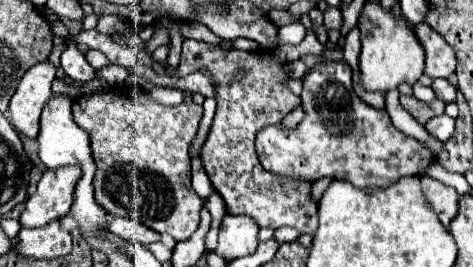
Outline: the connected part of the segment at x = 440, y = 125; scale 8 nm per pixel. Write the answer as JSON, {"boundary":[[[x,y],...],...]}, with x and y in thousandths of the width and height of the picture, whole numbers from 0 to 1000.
{"boundary":[[[932,427],[932,434],[924,434],[924,442],[911,442],[911,449],[899,464],[899,487],[903,487],[915,517],[941,532],[941,524],[953,517],[953,502],[958,502],[958,487],[962,487],[962,449],[949,442],[949,434],[941,434],[941,427]]]}

